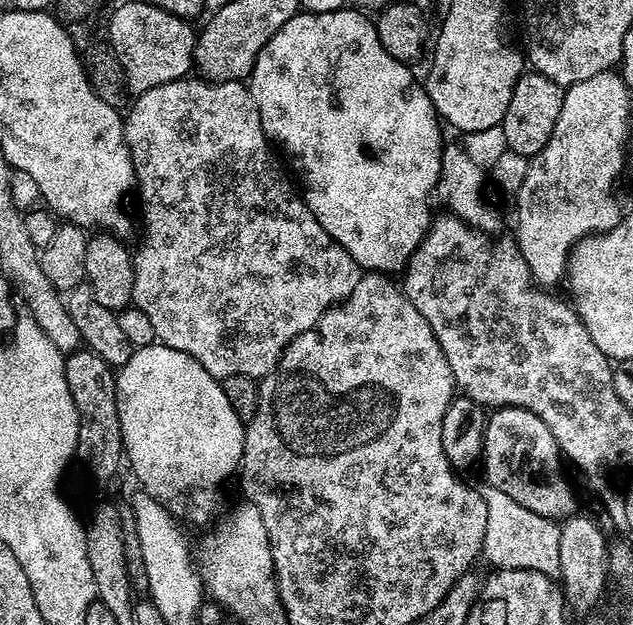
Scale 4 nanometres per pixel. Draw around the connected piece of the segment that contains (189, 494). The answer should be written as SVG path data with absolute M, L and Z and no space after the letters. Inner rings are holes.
M155 343L152 345L139 345L135 348L134 353L128 359L128 363L124 363L117 370L114 382L116 383L116 407L118 408L118 414L120 415L120 431L122 432L122 447L124 450L125 460L130 461L130 469L134 472L134 477L139 481L141 492L147 493L155 497L158 502L165 507L165 509L172 514L179 522L185 523L185 521L191 521L194 525L206 525L214 516L218 513L218 508L222 505L222 484L229 479L230 476L235 476L236 470L241 466L242 463L242 452L244 451L244 439L246 438L246 425L242 422L241 419L236 415L236 411L232 411L232 403L228 403L227 397L224 395L222 390L221 380L217 377L213 377L208 371L204 371L204 367L200 367L200 363L196 363L196 359L192 359L192 355L184 355L184 351L176 351L172 347L161 343Z

